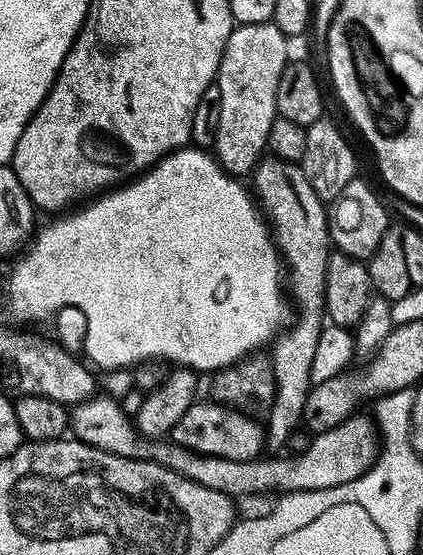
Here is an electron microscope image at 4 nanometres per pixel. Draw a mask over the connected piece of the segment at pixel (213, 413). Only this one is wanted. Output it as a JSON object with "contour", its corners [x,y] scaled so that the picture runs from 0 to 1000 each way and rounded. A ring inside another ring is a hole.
{"contour":[[[506,721],[487,723],[454,723],[428,750],[426,760],[404,775],[402,795],[428,800],[447,811],[463,811],[470,818],[563,832],[586,832],[593,825],[615,823],[624,816],[626,775],[605,755]]]}

